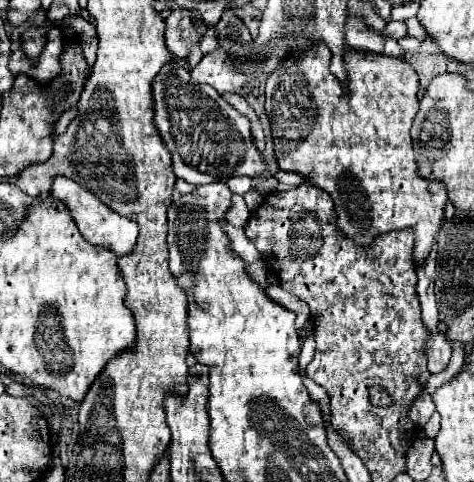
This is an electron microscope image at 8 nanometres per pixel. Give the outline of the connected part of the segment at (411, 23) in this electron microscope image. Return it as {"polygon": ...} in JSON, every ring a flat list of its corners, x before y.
{"polygon":[[412,17,412,19,408,19,406,21,406,27,408,27,408,35,410,37,416,37,416,39,420,39,420,41,424,41,428,35,426,35,426,31,422,29,422,25,418,23,418,19,416,17]]}

